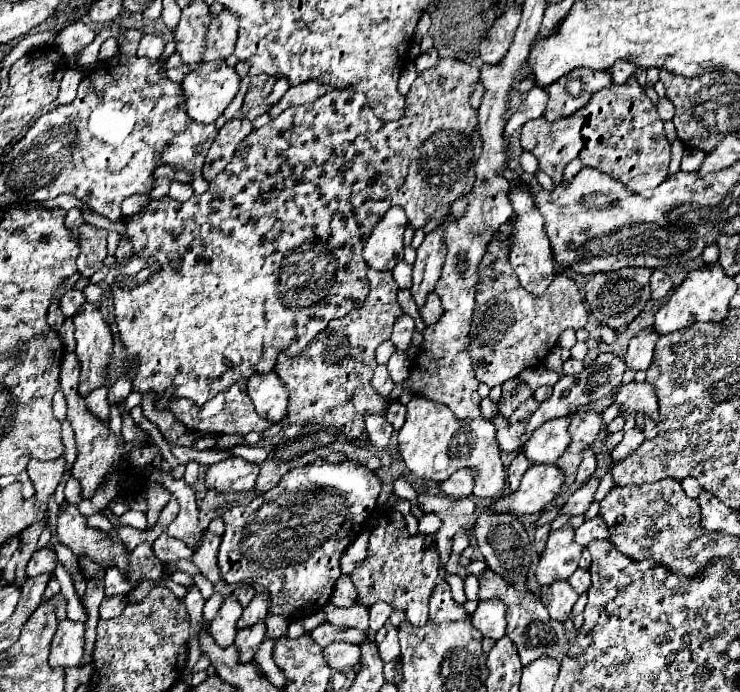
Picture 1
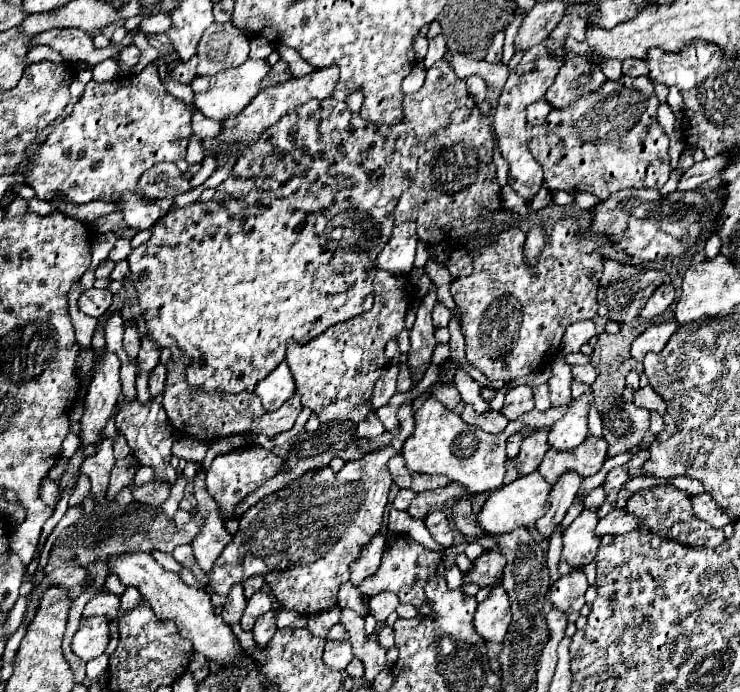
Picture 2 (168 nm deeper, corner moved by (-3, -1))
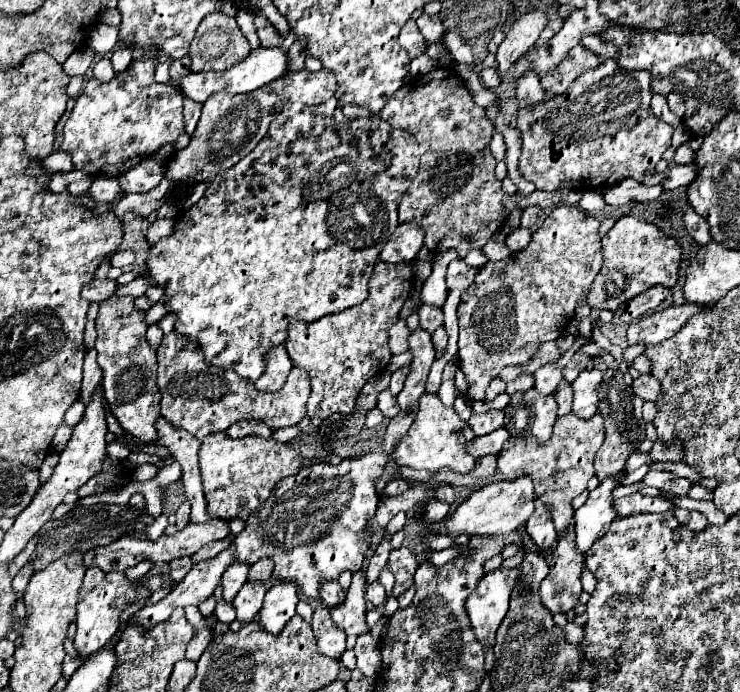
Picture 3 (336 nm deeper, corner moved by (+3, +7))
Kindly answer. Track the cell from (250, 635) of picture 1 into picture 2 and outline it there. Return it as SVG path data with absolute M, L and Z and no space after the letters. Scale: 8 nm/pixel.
M268 611L268 615L256 619L254 623L254 629L252 629L252 635L254 635L254 641L260 649L264 649L268 645L268 641L272 639L272 635L276 633L276 621L274 621L274 611Z

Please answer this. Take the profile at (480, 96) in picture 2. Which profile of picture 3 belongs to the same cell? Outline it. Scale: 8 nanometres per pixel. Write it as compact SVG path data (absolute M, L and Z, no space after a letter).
M444 33L442 39L444 39L444 43L446 43L446 47L448 47L448 51L452 53L452 57L454 57L456 63L474 63L472 51L470 51L470 47L462 41L460 35L456 35L456 33Z

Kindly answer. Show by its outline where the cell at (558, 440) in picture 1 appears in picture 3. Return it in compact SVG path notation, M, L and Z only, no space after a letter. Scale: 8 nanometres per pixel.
M586 369L576 377L576 381L572 383L572 389L574 389L572 413L586 419L598 411L600 383L602 383L602 371L600 369Z

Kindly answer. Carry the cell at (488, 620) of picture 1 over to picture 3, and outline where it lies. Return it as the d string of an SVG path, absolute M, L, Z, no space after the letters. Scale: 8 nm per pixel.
M494 569L486 573L466 599L466 611L478 643L494 647L496 631L508 613L510 593L520 577L520 569Z

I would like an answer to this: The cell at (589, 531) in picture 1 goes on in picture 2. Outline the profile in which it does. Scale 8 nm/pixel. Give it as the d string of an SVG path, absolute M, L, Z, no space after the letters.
M614 509L612 513L608 513L606 517L602 517L598 521L594 533L598 537L602 537L602 535L624 535L632 529L636 529L636 519L632 519L632 515L628 515L624 509Z

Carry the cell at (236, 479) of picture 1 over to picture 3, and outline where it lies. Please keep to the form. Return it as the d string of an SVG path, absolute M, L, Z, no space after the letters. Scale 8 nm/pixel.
M224 431L204 437L200 445L200 473L208 503L208 515L212 519L238 517L246 521L250 515L260 511L278 481L296 475L300 467L302 461L288 443L278 443L274 439L262 439L256 435L232 439Z

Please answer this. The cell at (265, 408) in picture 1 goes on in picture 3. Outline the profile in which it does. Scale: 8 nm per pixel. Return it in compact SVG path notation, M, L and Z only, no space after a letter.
M278 345L274 347L272 351L266 353L266 371L260 375L260 379L254 383L260 391L280 391L290 369L292 369L292 361L286 353L286 347L284 345Z

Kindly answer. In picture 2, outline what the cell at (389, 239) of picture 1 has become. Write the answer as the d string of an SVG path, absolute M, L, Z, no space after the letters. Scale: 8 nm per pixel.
M404 221L398 223L390 235L390 241L376 257L376 269L384 269L392 275L408 275L414 267L414 253L416 253L416 223Z

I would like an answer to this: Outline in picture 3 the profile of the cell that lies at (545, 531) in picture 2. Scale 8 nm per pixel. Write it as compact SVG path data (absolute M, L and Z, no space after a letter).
M536 499L534 505L536 505L536 511L532 513L532 517L530 517L528 523L526 523L526 533L528 533L528 535L532 537L532 541L538 545L540 553L544 553L544 551L548 551L548 549L554 547L558 535L556 535L554 523L552 523L552 519L550 519L548 507L546 507L540 499Z

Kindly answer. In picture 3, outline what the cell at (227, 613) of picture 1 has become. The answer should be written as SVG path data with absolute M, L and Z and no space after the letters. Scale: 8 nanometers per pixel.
M232 563L226 569L226 573L222 575L222 595L228 603L236 597L240 587L246 583L248 571L250 571L250 567L246 563Z

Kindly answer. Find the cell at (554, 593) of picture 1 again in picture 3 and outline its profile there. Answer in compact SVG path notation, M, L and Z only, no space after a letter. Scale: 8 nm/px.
M574 519L558 539L554 553L548 559L550 573L542 581L540 601L552 613L568 613L576 607L578 597L582 593L582 569L584 555L576 551L574 545Z

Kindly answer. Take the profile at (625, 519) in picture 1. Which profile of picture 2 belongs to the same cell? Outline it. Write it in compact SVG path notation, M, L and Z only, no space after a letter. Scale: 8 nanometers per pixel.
M656 485L650 489L636 491L632 493L624 509L638 519L638 529L648 529L654 535L668 541L676 541L680 545L704 547L706 541L716 535L716 529L712 529L708 523L702 525L702 521L692 513L690 495L682 489L676 489L674 485Z

